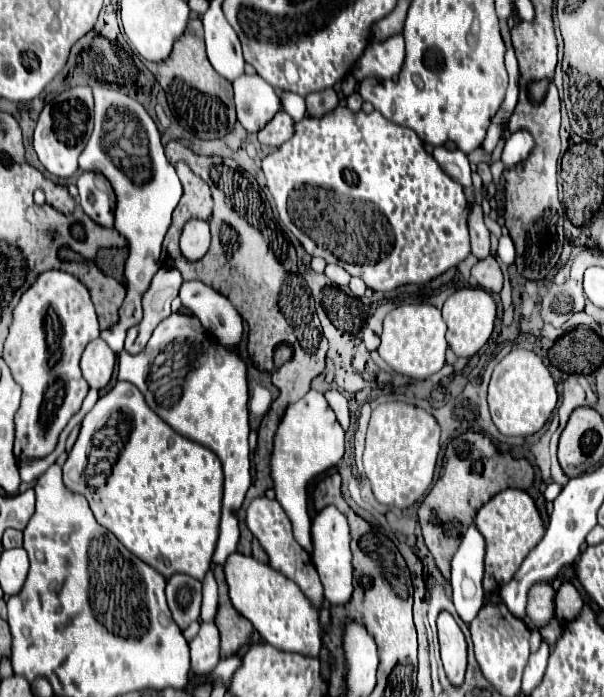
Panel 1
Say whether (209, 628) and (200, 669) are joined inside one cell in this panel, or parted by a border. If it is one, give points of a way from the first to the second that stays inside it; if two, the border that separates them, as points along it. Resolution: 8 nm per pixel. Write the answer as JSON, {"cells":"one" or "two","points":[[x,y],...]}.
{"cells":"one","points":[[201,667]]}

